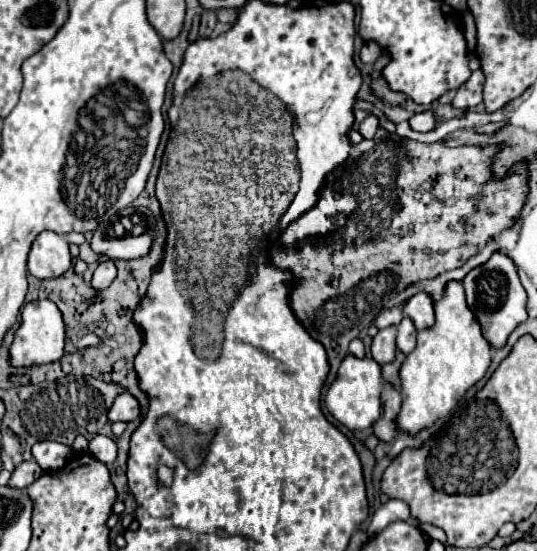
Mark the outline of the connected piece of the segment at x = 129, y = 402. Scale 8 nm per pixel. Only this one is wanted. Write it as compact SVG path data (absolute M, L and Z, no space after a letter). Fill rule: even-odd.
M121 393L109 409L109 421L135 421L139 417L139 401L131 393Z

